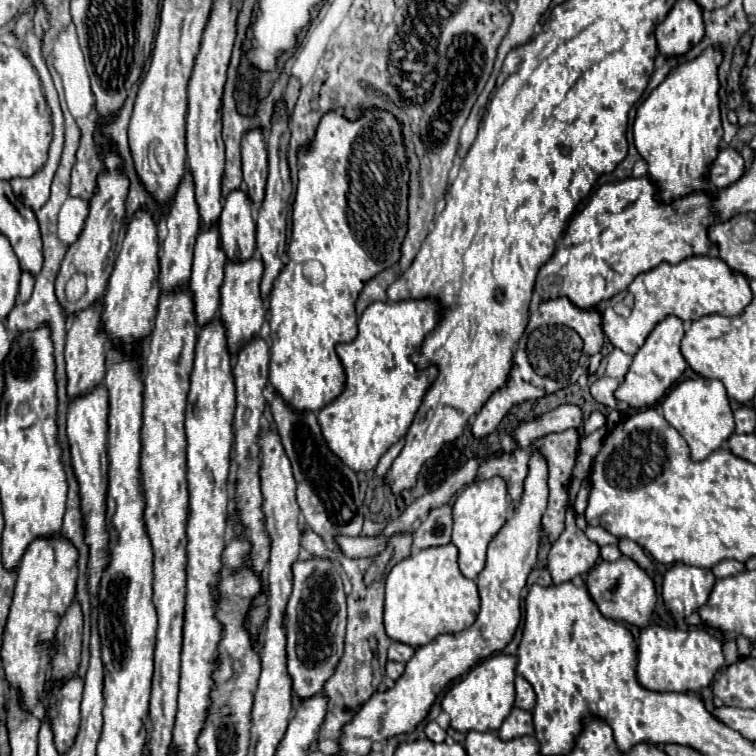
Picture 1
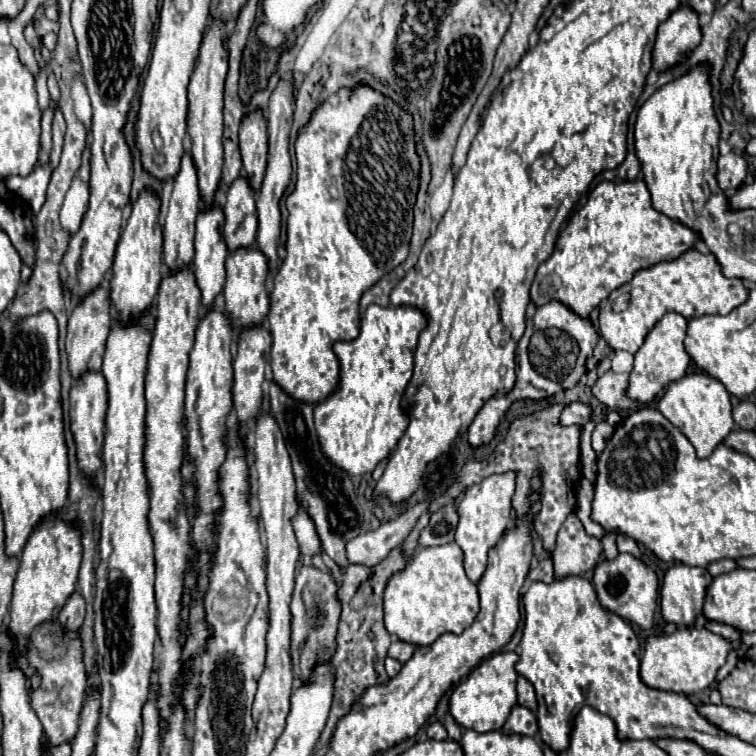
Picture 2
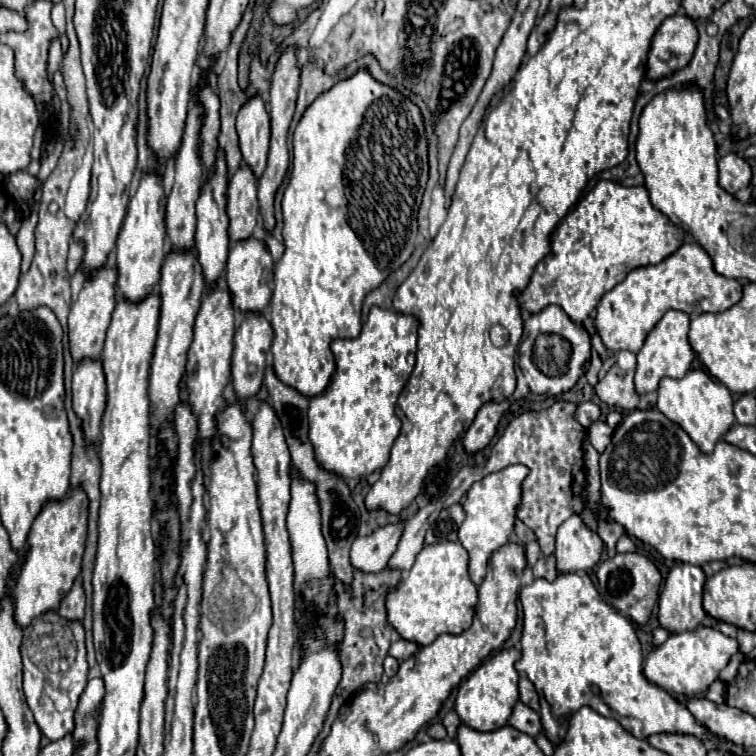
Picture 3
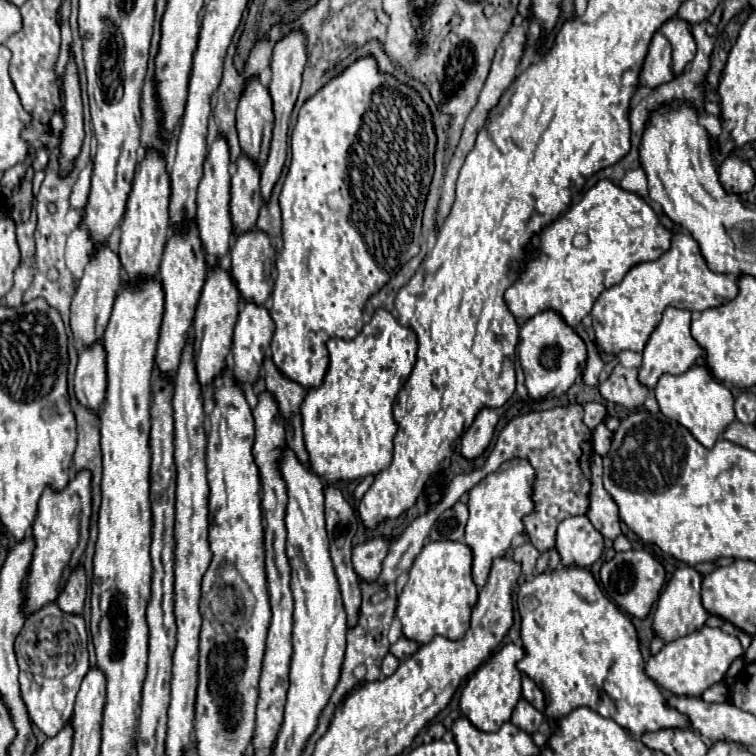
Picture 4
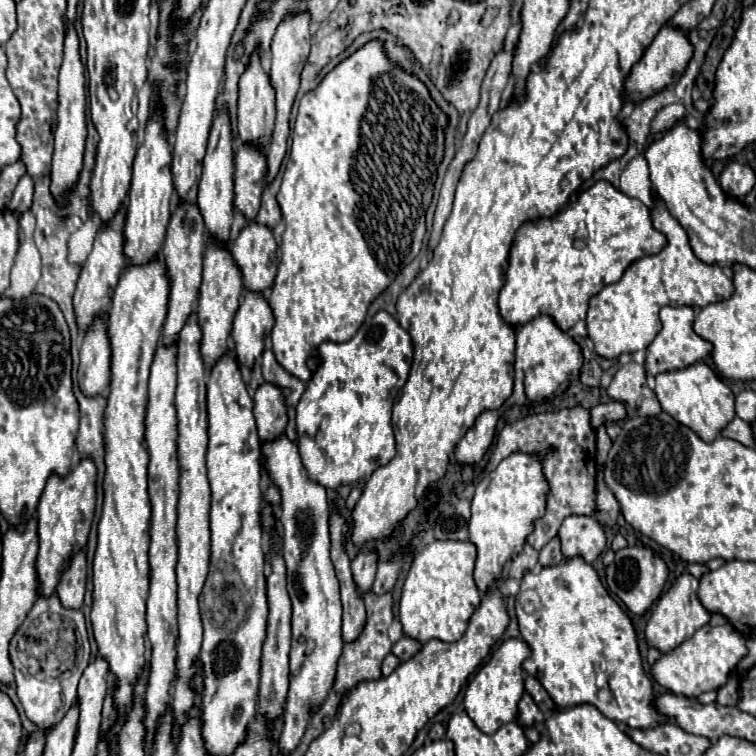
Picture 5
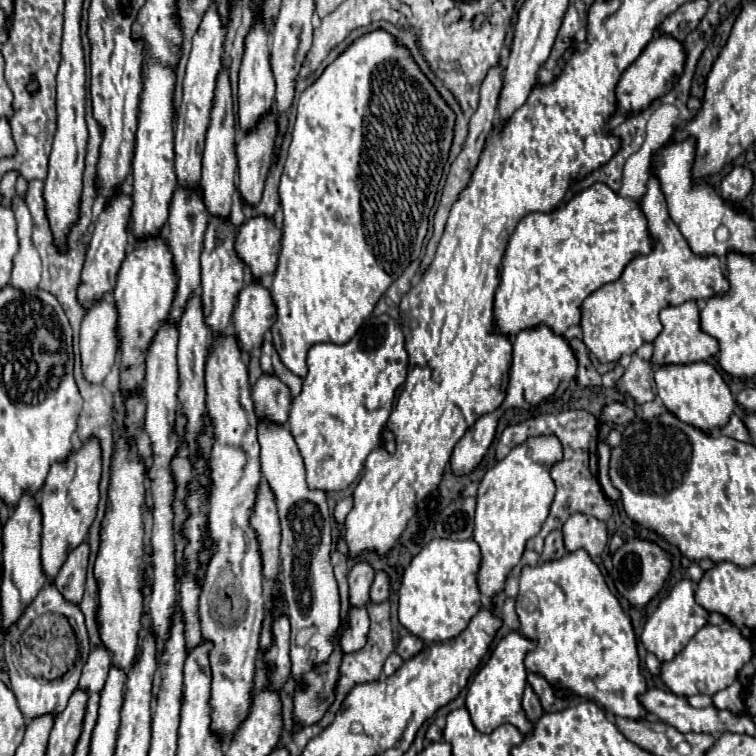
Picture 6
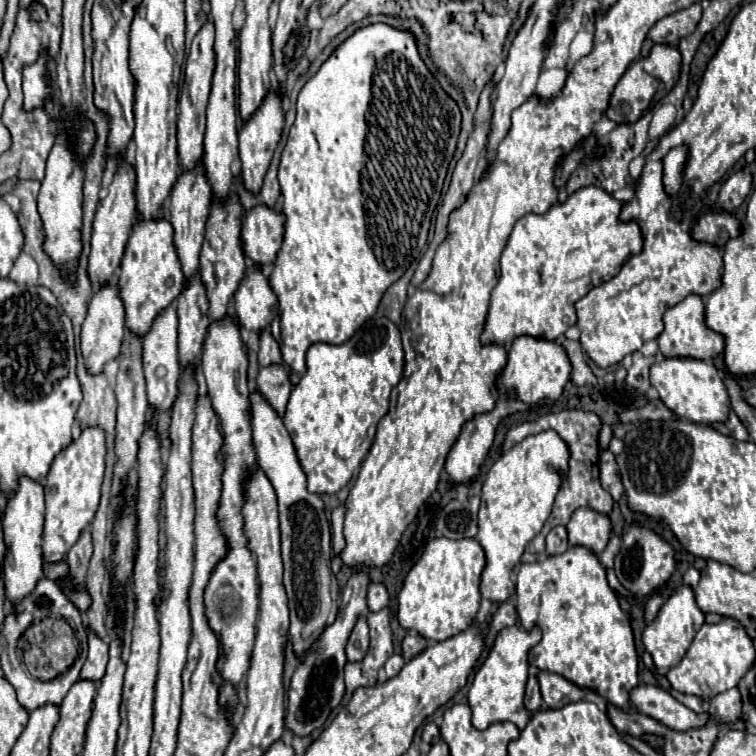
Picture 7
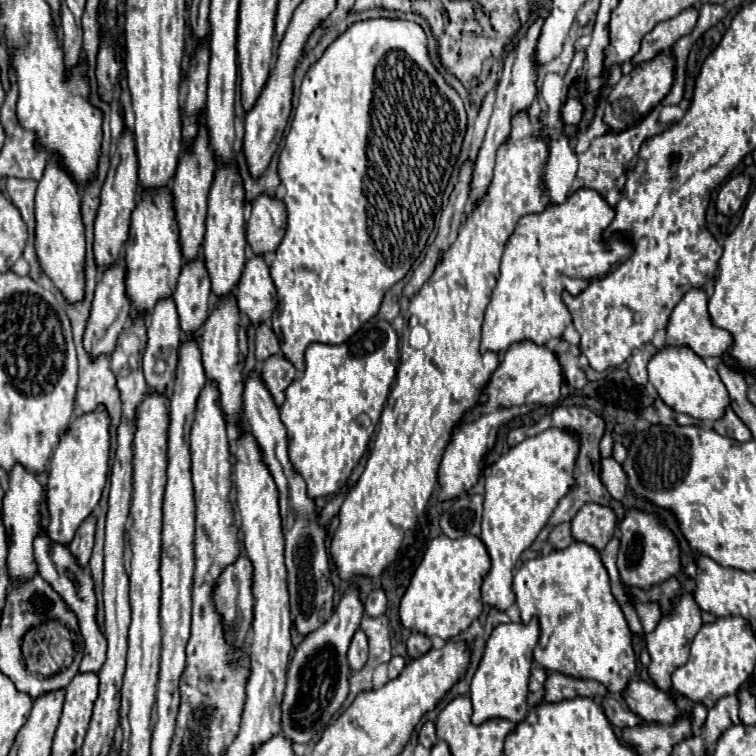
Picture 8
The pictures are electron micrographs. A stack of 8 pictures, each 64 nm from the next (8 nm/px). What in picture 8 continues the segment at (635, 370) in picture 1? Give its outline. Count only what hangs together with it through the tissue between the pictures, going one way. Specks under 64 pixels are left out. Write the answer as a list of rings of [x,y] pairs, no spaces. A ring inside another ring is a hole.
[[[690,290],[676,304],[676,308],[672,310],[672,314],[668,318],[668,326],[666,326],[666,346],[688,346],[700,358],[716,358],[716,356],[722,356],[730,348],[732,336],[726,330],[720,330],[720,328],[712,326],[706,304],[708,302],[706,302],[706,292],[704,290]]]

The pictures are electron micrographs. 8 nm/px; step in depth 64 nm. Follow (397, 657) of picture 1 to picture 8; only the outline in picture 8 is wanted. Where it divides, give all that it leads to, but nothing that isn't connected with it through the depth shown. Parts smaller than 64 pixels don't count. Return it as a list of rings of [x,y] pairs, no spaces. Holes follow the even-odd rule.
[[[418,632],[410,634],[410,638],[408,638],[408,642],[406,642],[406,652],[408,652],[410,658],[422,656],[422,654],[426,654],[430,648],[432,648],[430,638],[424,636],[424,634],[418,634]]]

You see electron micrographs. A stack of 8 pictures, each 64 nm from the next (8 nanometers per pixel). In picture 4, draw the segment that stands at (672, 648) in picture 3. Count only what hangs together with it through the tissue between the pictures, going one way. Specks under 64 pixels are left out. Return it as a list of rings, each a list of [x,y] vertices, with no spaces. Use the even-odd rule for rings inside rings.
[[[700,628],[694,634],[666,642],[658,654],[652,654],[646,664],[646,674],[664,690],[678,696],[702,696],[706,688],[724,680],[724,674],[734,658],[742,656],[744,650],[736,636],[722,632],[720,628]]]

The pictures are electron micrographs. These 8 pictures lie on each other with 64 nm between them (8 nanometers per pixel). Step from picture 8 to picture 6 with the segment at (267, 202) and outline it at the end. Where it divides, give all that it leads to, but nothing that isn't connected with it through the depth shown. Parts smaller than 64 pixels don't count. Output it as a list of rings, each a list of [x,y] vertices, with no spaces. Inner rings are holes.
[[[266,216],[250,218],[240,226],[236,236],[236,252],[240,252],[240,260],[244,260],[250,268],[256,282],[260,282],[266,274],[276,272],[280,236],[280,230]]]

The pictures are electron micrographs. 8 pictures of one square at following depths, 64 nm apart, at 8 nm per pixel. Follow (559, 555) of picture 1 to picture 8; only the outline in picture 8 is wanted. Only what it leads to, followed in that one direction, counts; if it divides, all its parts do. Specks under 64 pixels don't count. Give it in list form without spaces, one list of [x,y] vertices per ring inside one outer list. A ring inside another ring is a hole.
[[[584,504],[584,508],[580,508],[572,518],[572,538],[578,542],[586,542],[596,550],[602,550],[608,544],[614,528],[614,512],[600,504]]]

